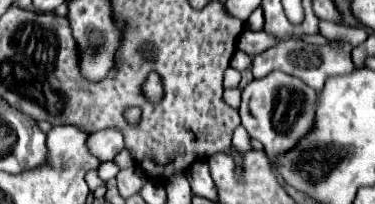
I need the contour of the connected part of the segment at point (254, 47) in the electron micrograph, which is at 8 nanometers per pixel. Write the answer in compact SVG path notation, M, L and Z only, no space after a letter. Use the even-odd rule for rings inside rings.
M243 31L239 39L239 49L247 51L251 57L263 53L269 47L275 47L279 43L277 37L265 33L265 31Z

